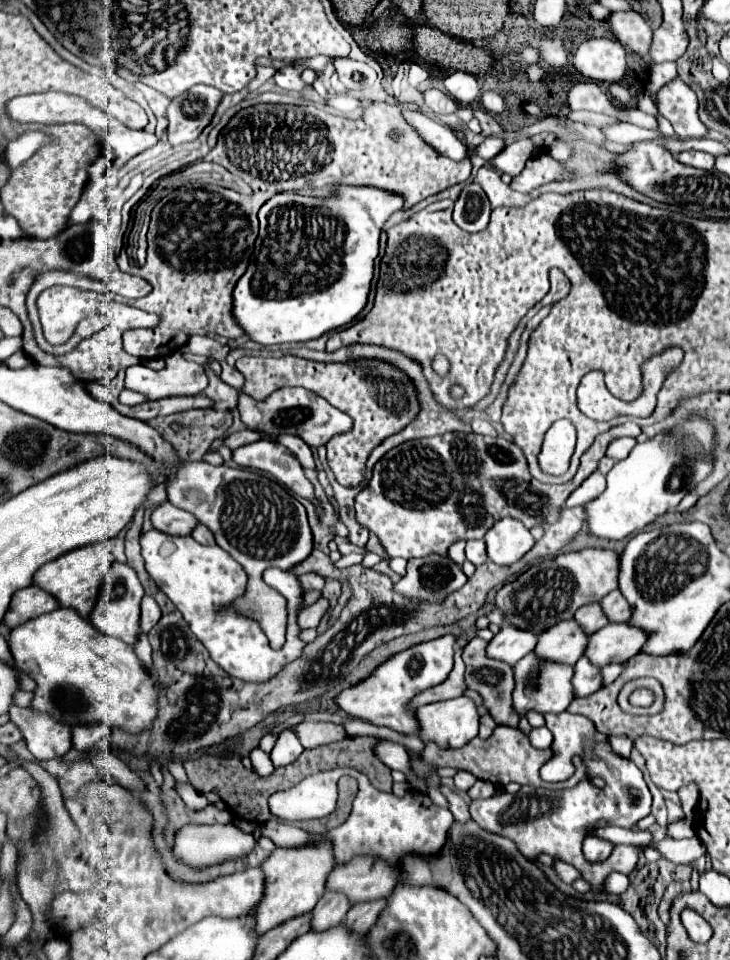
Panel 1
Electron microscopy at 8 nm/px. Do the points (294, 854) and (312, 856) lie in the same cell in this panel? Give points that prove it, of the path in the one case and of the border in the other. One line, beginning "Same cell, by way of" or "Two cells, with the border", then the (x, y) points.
Same cell, by way of (303, 855)

